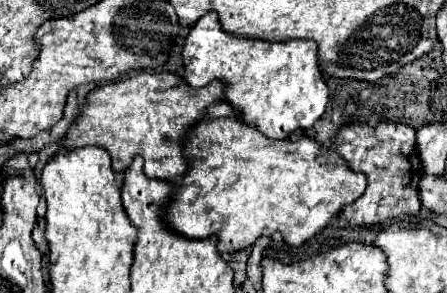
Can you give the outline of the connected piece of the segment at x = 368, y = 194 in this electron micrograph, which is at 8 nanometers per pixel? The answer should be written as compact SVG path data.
M357 119L355 123L349 123L339 129L331 149L337 151L353 171L361 171L367 175L365 193L355 203L345 205L341 209L339 213L341 227L377 225L401 213L409 213L409 215L419 213L421 199L419 199L417 183L425 175L425 169L417 153L417 137L413 127L403 123L381 123L377 127L369 127L365 121Z

